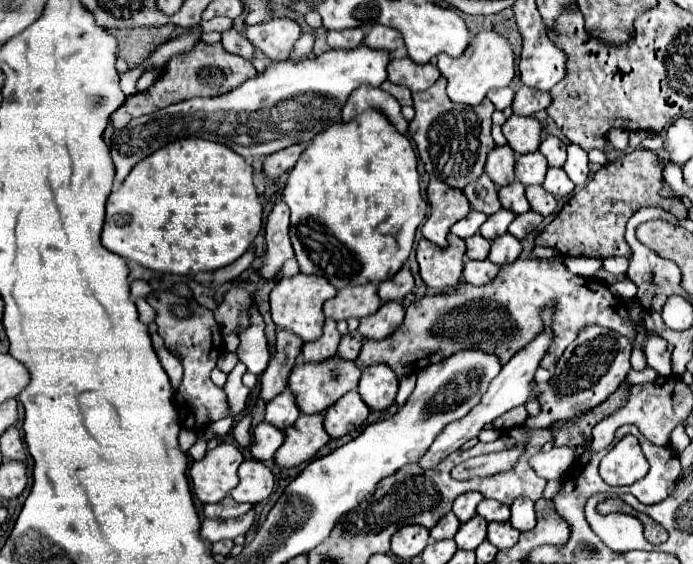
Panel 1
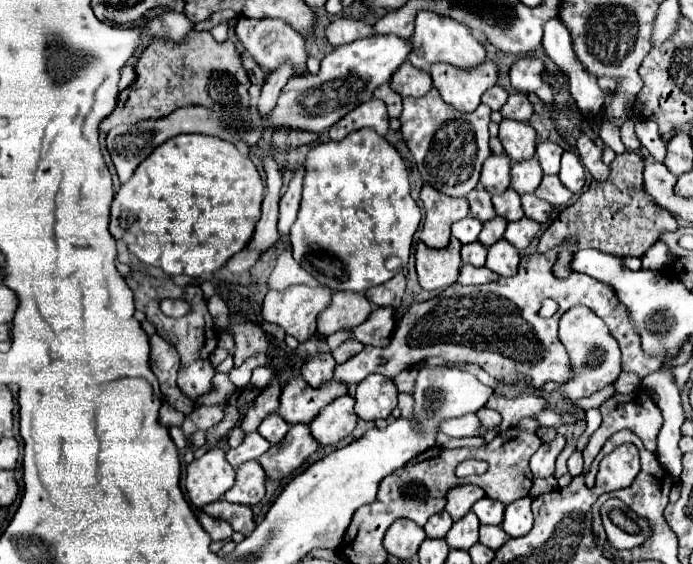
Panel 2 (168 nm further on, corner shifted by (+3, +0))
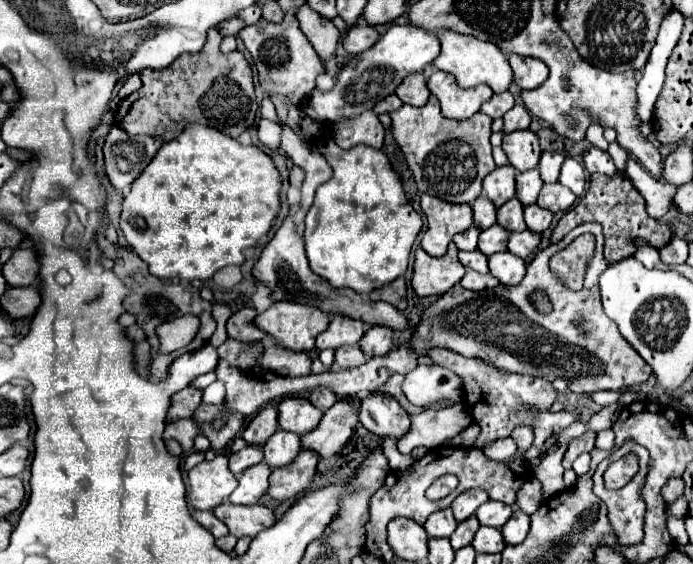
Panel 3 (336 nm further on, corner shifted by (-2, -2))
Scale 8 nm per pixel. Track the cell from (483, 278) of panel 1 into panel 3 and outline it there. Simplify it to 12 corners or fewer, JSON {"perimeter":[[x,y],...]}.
{"perimeter":[[466,272],[460,280],[466,290],[488,290],[500,282],[492,274]]}

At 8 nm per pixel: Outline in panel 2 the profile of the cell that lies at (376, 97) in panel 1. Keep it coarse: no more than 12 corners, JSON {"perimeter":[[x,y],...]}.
{"perimeter":[[371,98],[329,128],[333,140],[373,128],[385,136],[389,114],[385,102]]}

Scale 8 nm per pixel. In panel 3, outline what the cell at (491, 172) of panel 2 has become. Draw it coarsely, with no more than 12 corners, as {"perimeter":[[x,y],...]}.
{"perimeter":[[500,166],[486,176],[484,194],[496,208],[516,196],[516,170]]}

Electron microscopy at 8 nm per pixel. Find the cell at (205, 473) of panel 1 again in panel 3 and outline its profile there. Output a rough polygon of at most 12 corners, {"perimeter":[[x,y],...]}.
{"perimeter":[[218,454],[188,472],[190,504],[214,510],[238,478]]}

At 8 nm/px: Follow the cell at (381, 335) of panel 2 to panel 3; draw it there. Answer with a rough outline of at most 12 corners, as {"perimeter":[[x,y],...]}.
{"perimeter":[[368,328],[360,340],[366,358],[386,356],[394,348],[394,332]]}

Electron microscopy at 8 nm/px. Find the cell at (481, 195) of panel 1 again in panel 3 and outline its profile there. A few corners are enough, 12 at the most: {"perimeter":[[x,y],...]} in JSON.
{"perimeter":[[484,194],[474,202],[474,226],[496,224],[496,206]]}

